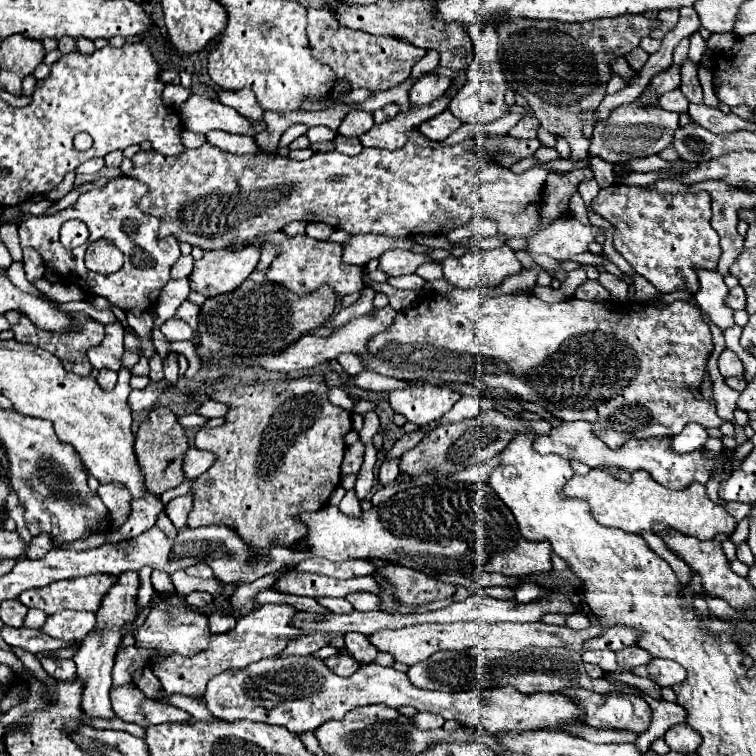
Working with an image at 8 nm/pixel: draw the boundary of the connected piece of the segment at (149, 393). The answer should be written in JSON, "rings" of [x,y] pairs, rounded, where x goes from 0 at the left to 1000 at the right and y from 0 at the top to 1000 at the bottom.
{"rings":[[[214,503],[214,505],[198,508],[198,511],[190,513],[190,516],[175,516],[175,519],[172,519],[172,529],[169,529],[172,540],[175,540],[177,545],[183,545],[183,542],[190,542],[190,540],[204,537],[204,532],[209,529],[209,524],[214,521],[214,516],[217,516],[220,511],[222,511],[220,503]]]}

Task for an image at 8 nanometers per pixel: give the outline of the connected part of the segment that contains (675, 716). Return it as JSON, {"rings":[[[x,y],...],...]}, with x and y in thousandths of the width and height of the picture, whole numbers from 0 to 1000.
{"rings":[[[854,921],[854,929],[862,937],[862,958],[860,958],[860,966],[847,971],[847,979],[841,979],[841,989],[847,989],[847,995],[857,995],[860,984],[868,976],[876,976],[886,960],[907,955],[907,947],[910,947],[907,939],[894,929],[868,926],[860,921]]]}

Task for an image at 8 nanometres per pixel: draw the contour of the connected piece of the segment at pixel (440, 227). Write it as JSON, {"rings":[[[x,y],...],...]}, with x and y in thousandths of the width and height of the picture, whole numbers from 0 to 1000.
{"rings":[[[447,180],[442,190],[444,198],[431,204],[415,204],[410,212],[402,214],[392,214],[376,206],[357,209],[349,201],[339,201],[336,206],[315,206],[304,201],[291,201],[286,193],[278,190],[267,190],[257,198],[243,198],[235,206],[212,206],[196,198],[183,201],[175,209],[175,225],[169,233],[196,246],[196,257],[190,257],[183,265],[183,275],[212,291],[209,310],[214,315],[230,312],[235,320],[249,320],[251,325],[262,325],[267,331],[288,331],[310,323],[339,320],[349,310],[368,307],[389,291],[429,294],[460,310],[550,312],[590,310],[598,302],[616,296],[627,283],[635,283],[640,288],[659,294],[659,310],[672,310],[672,315],[696,315],[698,325],[693,331],[698,336],[725,336],[746,347],[762,336],[778,333],[778,320],[786,320],[791,310],[799,310],[799,304],[788,299],[772,299],[757,286],[733,291],[717,307],[706,304],[714,299],[717,291],[717,249],[728,228],[714,220],[701,222],[693,230],[680,230],[677,225],[656,222],[656,217],[646,217],[624,201],[619,201],[619,196],[624,196],[624,185],[577,196],[556,196],[540,185],[537,193],[529,198],[479,198],[479,188],[474,183],[458,180]]]}

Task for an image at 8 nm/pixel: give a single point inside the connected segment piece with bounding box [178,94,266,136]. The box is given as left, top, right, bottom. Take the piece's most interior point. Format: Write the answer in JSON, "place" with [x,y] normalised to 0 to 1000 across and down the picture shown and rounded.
{"place":[265,151]}

